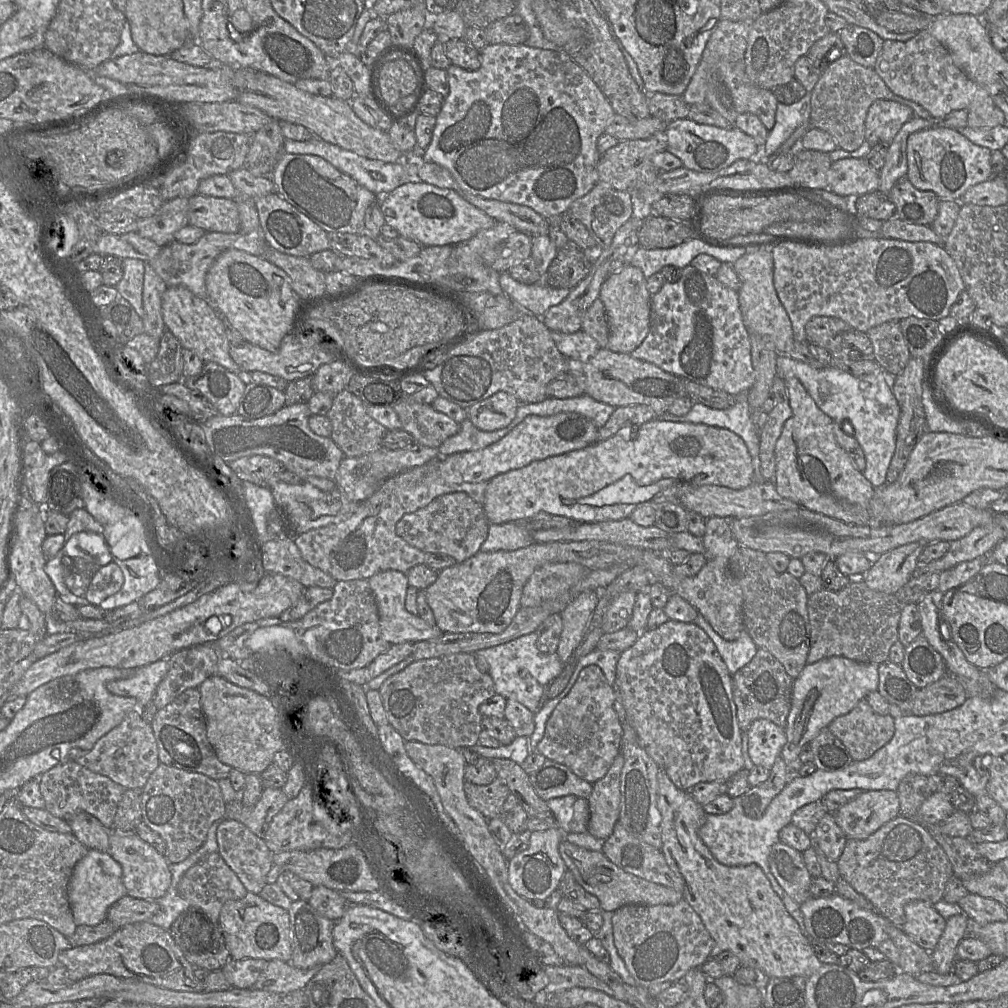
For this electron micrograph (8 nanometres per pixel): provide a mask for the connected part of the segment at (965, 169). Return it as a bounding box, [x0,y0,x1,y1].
[906,127,992,201]

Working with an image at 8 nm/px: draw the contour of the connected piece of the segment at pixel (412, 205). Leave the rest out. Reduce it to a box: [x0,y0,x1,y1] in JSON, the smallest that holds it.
[378,181,496,247]

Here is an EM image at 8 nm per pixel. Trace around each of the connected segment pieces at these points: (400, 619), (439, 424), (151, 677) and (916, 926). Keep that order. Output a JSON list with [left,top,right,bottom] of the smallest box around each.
[[368,570,444,645],[395,396,461,447],[106,658,168,707],[903,900,946,952]]

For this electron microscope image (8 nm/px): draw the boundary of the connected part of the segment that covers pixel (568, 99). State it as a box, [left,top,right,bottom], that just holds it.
[423,44,615,219]

